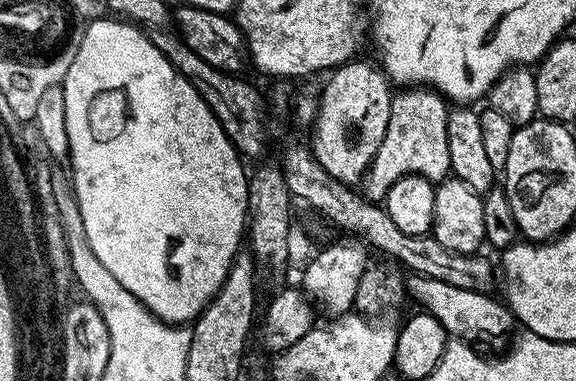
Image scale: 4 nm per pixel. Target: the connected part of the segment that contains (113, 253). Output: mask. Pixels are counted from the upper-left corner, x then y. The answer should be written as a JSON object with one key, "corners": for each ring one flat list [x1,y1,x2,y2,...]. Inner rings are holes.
{"corners":[[101,18,91,21,86,28,82,32,78,52,62,83,65,92,66,135,69,139,67,159,72,162,70,185,82,214,84,238,90,250,94,250,98,262,102,262,102,266,106,266,106,270,110,270,110,274,114,274,114,278,118,278,118,282,122,282,122,286,126,286,126,290,130,290,130,294,134,294,142,306,149,308,158,319,168,324,191,325,204,311,204,307,212,303,222,282,226,282,226,274,236,261,236,253,241,251,246,236,248,176,240,165,242,157,198,90,194,90,191,82,161,54,158,46,154,46,139,27,116,18]]}

